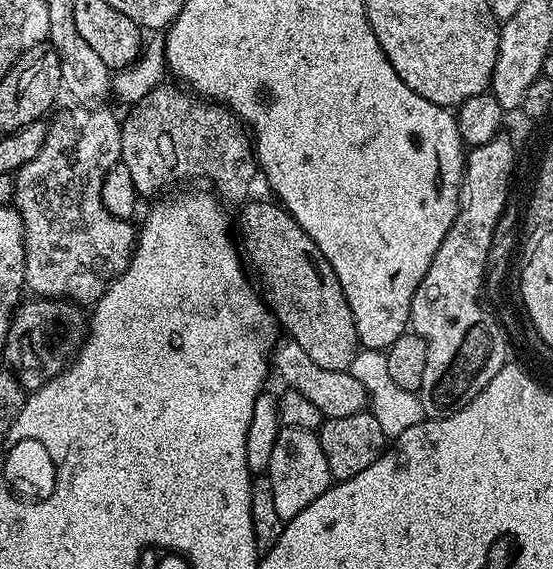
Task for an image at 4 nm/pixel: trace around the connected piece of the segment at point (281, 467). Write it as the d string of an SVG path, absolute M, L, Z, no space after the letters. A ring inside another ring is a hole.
M281 426L274 440L274 452L270 452L270 464L266 471L270 484L274 484L274 505L278 516L285 520L294 520L303 514L306 508L333 486L334 479L330 472L330 464L326 464L326 456L322 452L319 433L315 430L290 428Z

